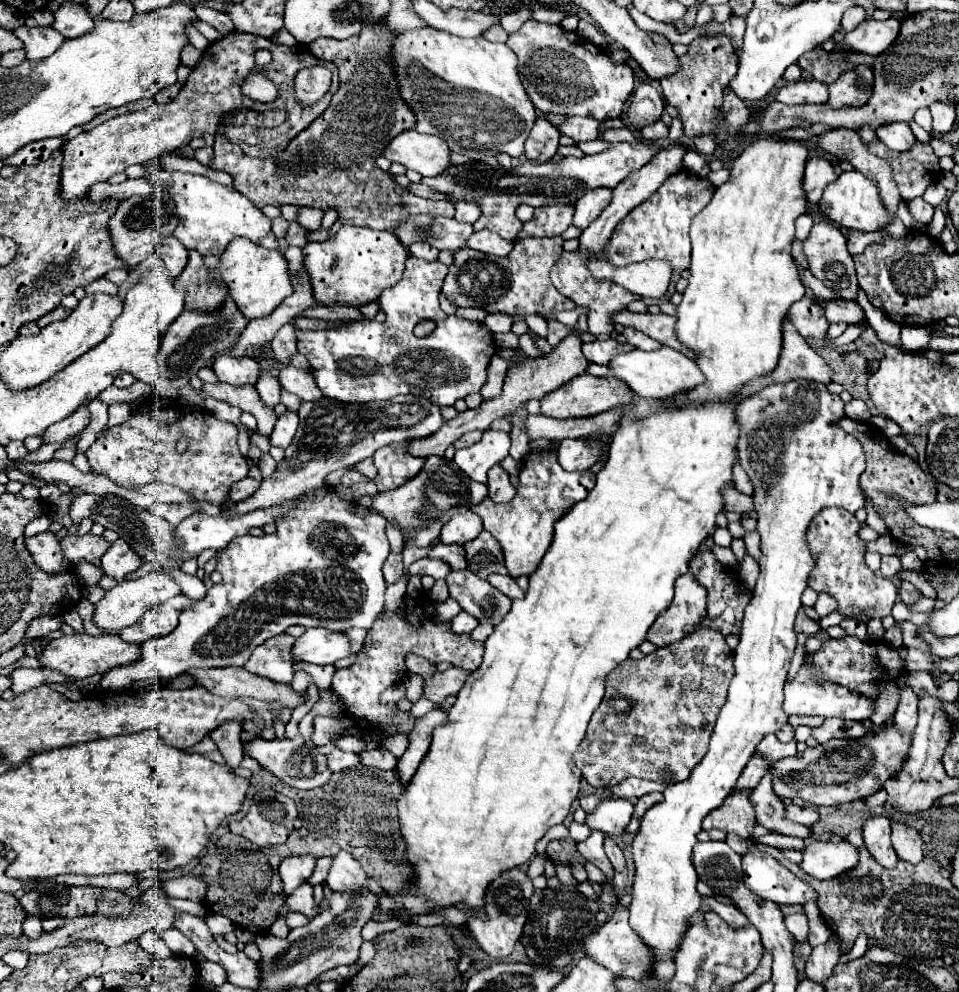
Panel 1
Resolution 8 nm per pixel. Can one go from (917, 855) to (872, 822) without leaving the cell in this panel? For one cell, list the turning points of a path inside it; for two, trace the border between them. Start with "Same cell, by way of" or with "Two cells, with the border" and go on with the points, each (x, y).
Two cells, with the border (891, 817), (891, 841), (893, 849), (895, 849), (896, 854), (898, 855), (898, 860)

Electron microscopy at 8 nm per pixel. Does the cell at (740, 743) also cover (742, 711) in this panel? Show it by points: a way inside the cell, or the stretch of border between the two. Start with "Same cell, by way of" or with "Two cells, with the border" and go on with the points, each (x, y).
Same cell, by way of (742, 727)

